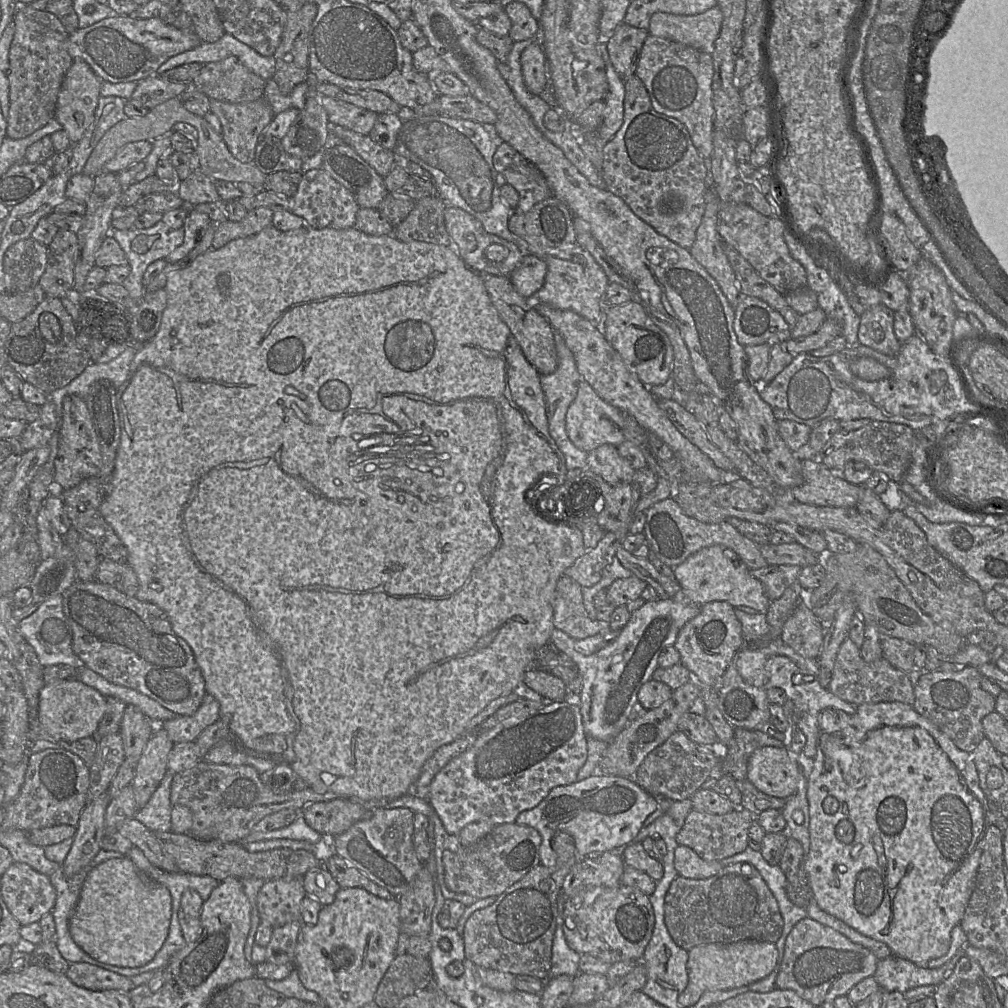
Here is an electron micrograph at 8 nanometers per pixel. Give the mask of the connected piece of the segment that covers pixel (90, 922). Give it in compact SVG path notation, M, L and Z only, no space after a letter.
M128 858L106 860L86 876L79 899L69 920L74 942L90 957L105 964L135 968L150 962L163 946L169 932L172 896L162 884L153 882Z

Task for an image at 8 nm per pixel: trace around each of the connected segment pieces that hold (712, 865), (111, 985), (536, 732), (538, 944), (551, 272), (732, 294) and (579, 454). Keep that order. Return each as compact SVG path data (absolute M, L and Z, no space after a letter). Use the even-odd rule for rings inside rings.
M678 845L674 853L674 867L678 875L685 878L707 879L725 866L720 861L706 861L690 847Z
M85 962L70 963L65 975L75 985L94 991L128 993L134 988L130 978Z
M548 702L544 707L534 713L529 713L517 718L509 718L493 729L480 733L474 743L464 752L451 759L433 778L429 790L428 800L435 812L441 819L445 830L454 836L458 836L460 831L468 824L473 822L487 822L496 827L501 824L515 823L517 816L525 811L536 807L549 792L557 787L572 784L577 780L577 774L587 759L587 736L584 730L583 718L579 704L576 702Z
M557 833L551 844L558 854L556 866L535 866L499 895L493 904L476 910L466 921L462 936L465 956L476 966L515 976L532 976L542 981L549 979L557 928L558 896L572 867L586 857L577 855L573 838L567 833Z
M578 243L571 246L547 248L543 253L535 253L534 255L545 259L547 274L543 286L531 300L545 303L555 308L571 310L602 329L603 306L601 298L610 282L592 255Z
M709 187L706 191L705 212L697 229L695 242L689 250L715 279L728 302L735 307L742 295L717 229L719 202L713 187Z
M556 332L554 333L554 342L558 358L557 368L551 374L540 375L540 384L545 396L549 433L559 450L565 456L567 470L575 468L586 469L588 453L577 448L571 442L566 432L566 413L577 395L578 384L582 377L578 372L573 353L565 344L563 337Z

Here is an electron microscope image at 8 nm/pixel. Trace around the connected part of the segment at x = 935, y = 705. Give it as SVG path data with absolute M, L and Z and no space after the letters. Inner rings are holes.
M976 667L955 672L924 672L914 686L913 708L947 735L962 751L972 753L985 738L982 720L995 711L996 698L981 687L983 676Z

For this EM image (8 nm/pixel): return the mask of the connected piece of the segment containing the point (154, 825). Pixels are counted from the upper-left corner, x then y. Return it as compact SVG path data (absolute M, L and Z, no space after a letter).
M168 769L148 803L138 810L134 819L153 832L171 831L171 783L173 773Z

